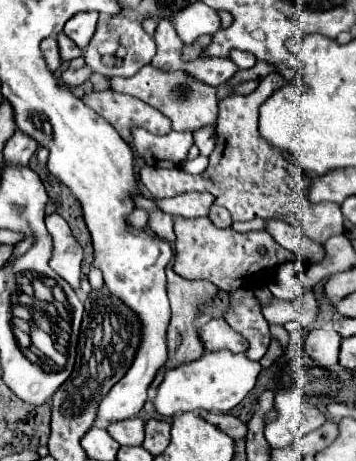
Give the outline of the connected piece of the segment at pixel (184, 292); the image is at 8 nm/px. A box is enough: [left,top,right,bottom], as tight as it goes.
[152,265,220,389]

